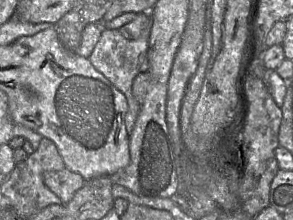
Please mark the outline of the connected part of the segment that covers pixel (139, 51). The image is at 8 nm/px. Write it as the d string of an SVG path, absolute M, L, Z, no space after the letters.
M152 18L150 24L143 30L141 36L137 40L131 41L127 40L119 30L105 28L91 56L89 57L89 60L95 69L102 73L126 97L128 111L125 116L125 125L129 135L133 130L141 107L133 96L132 84L138 74L149 70L147 52L151 29Z

